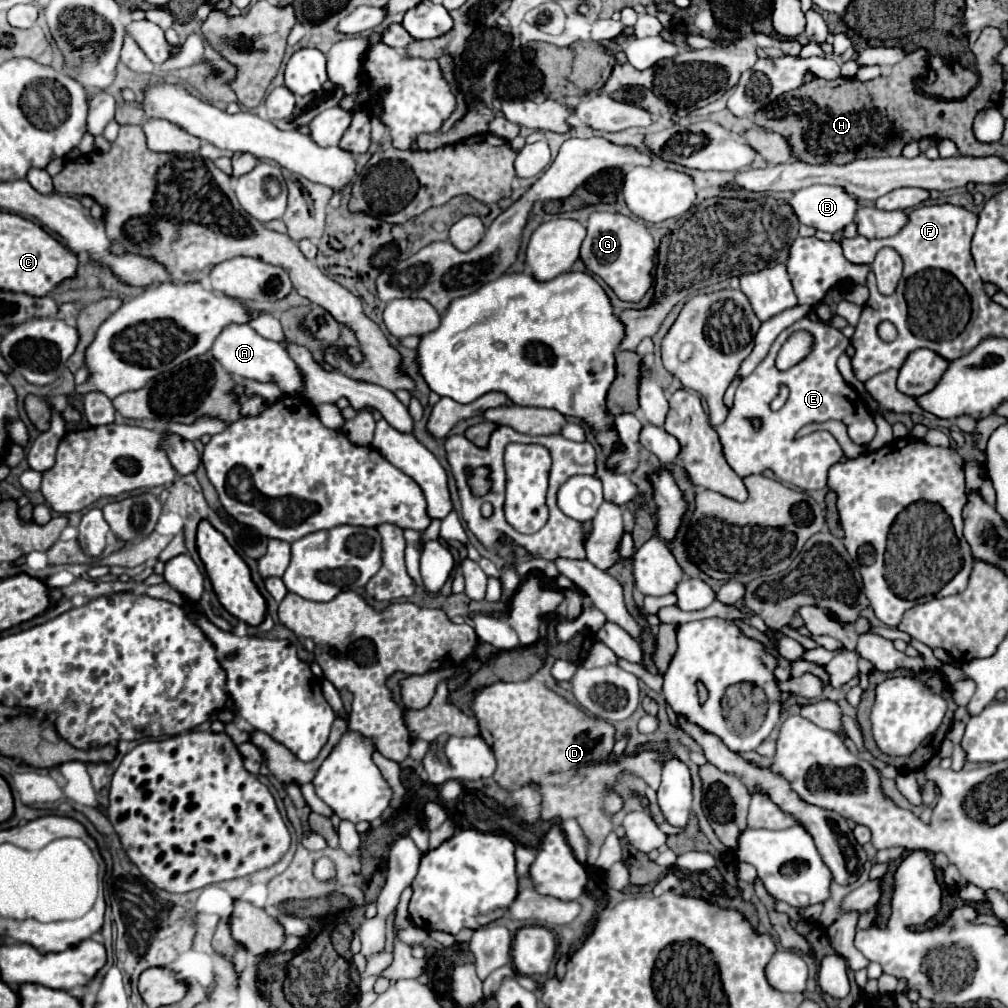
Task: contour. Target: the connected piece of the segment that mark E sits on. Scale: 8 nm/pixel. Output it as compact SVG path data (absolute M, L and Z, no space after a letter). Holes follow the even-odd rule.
M801 318L789 328L785 328L773 342L767 358L759 362L759 366L741 380L737 392L735 392L735 402L733 408L723 424L717 426L719 438L725 448L725 458L729 466L741 476L751 476L751 474L761 474L765 468L773 470L775 476L781 482L789 482L799 486L801 490L819 490L827 486L827 472L833 464L837 464L845 454L835 436L827 430L811 432L803 438L795 438L795 434L811 422L827 422L827 420L841 420L847 426L849 438L863 446L873 440L875 436L875 422L865 408L861 396L847 386L843 376L837 370L837 358L847 350L849 340L833 326L809 318ZM799 330L805 330L813 336L813 348L811 352L797 362L793 368L787 372L779 372L775 368L775 356L781 350L781 346L787 342L787 338ZM781 384L789 388L789 400L787 404L773 412L769 408L771 400L779 394ZM759 418L761 426L753 428L751 420Z

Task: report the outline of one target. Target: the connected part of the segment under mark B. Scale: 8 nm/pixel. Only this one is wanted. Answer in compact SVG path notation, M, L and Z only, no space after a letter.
M821 184L797 190L793 198L789 198L789 204L793 206L801 224L831 234L851 224L859 210L859 198L853 198L853 194L845 194L841 186Z

